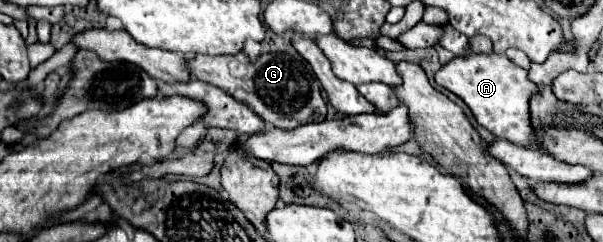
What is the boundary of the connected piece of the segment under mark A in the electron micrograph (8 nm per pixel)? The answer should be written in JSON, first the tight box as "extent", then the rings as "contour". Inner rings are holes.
{"extent":[435,54,535,148],"contour":[[[505,54],[455,56],[435,72],[435,82],[459,96],[473,112],[477,124],[497,138],[525,148],[535,146],[535,132],[529,126],[529,98],[535,92],[535,84],[527,78],[527,70],[515,66]]]}

